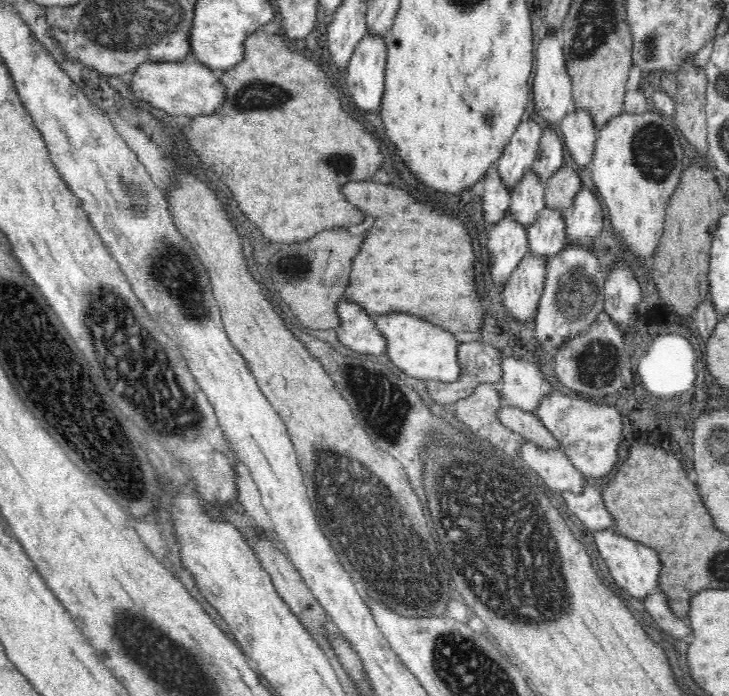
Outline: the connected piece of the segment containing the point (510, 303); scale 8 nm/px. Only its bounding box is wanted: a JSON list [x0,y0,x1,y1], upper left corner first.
[504,253,548,318]

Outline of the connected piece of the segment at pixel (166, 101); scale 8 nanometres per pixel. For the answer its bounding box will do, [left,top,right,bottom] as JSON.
[132,58,224,116]

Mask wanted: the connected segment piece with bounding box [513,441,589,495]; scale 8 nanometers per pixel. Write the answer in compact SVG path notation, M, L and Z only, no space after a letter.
M526 441L513 461L526 471L538 472L554 492L582 495L589 485L587 476L581 474L580 470L565 458L560 448L548 450Z

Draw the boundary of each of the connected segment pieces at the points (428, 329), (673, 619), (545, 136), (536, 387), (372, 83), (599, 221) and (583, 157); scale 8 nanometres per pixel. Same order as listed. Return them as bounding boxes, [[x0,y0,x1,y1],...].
[[373,313,462,385],[642,592,688,639],[532,127,565,180],[497,354,555,413],[345,32,386,112],[563,185,604,247],[558,108,597,164]]

